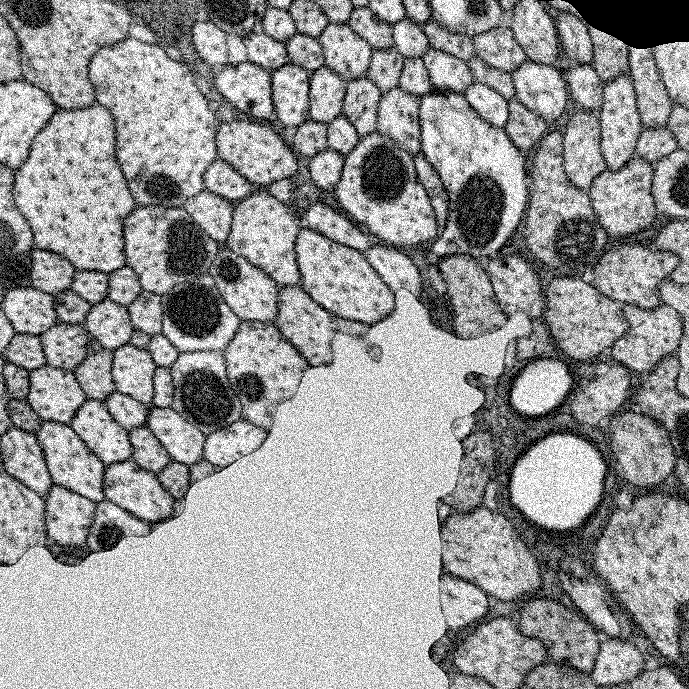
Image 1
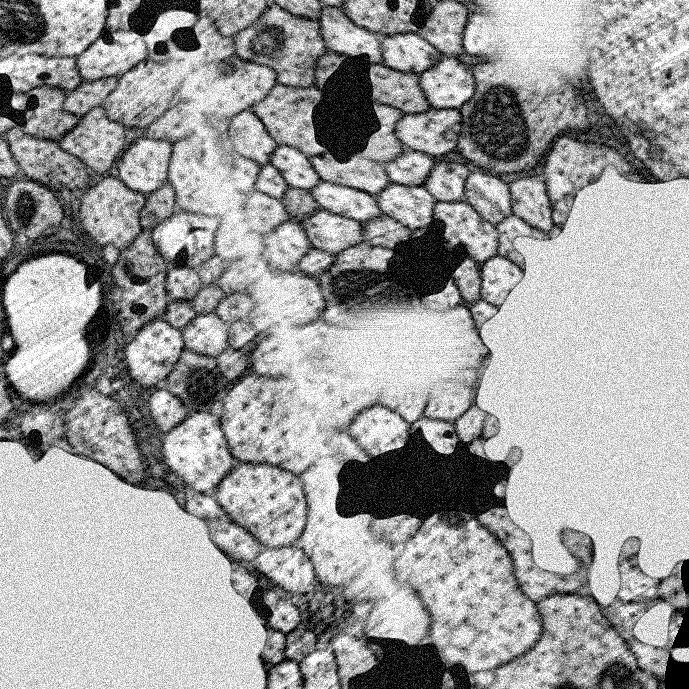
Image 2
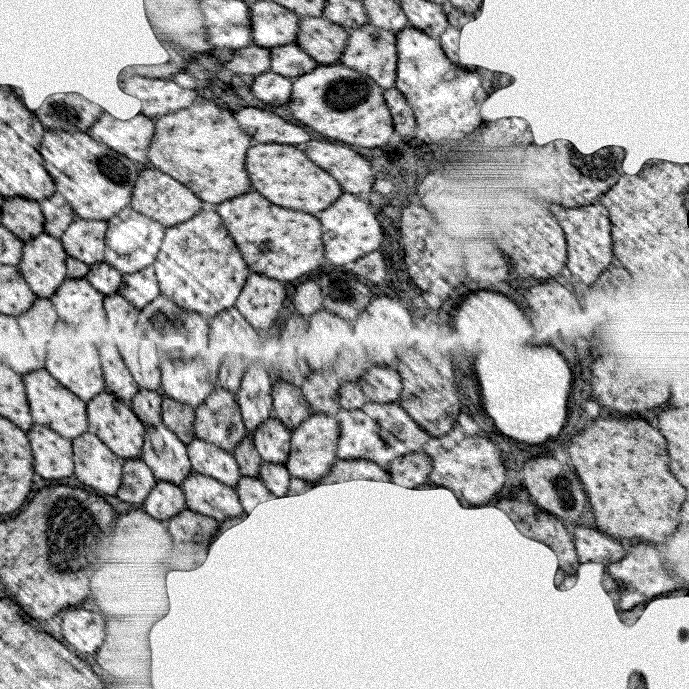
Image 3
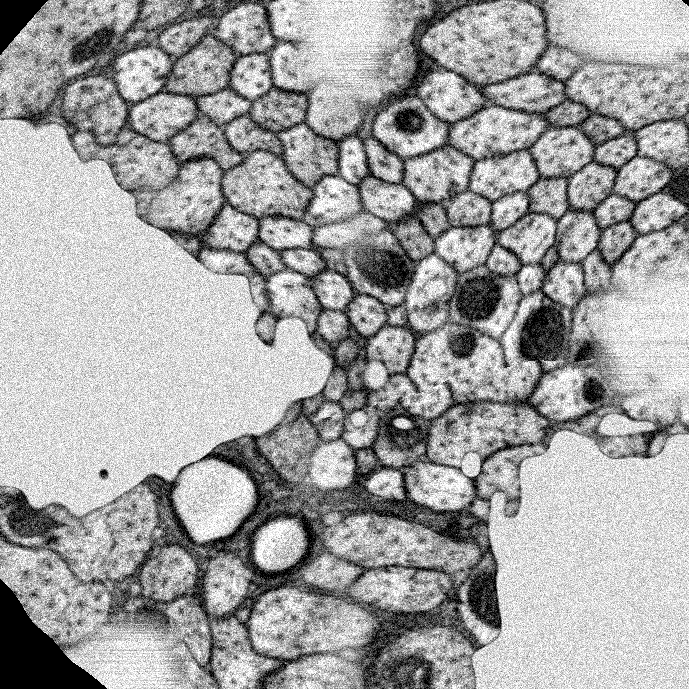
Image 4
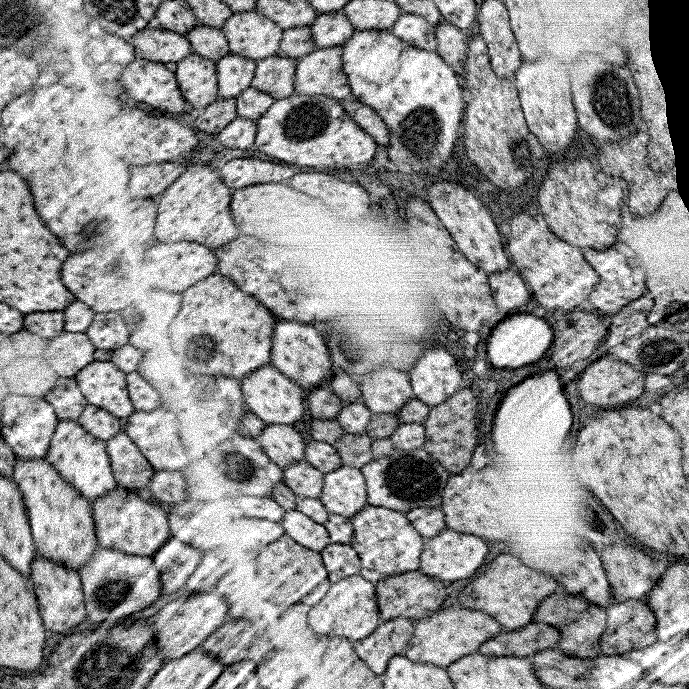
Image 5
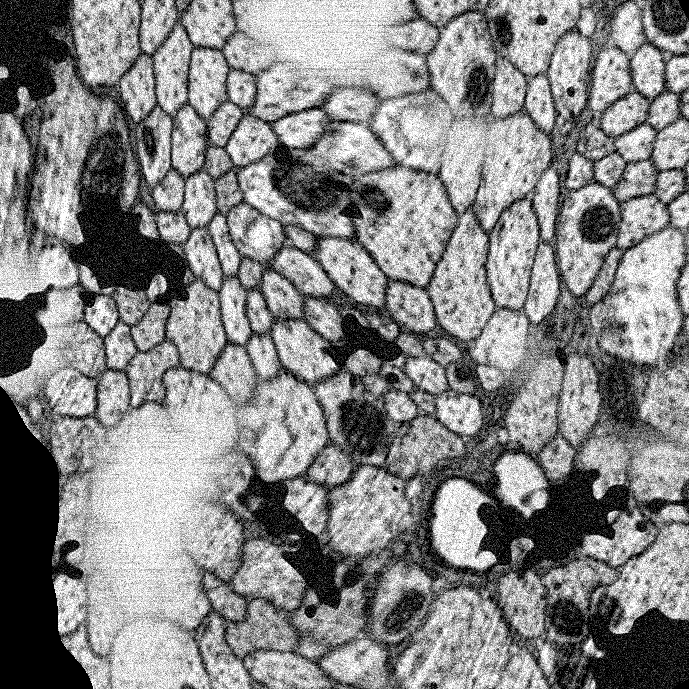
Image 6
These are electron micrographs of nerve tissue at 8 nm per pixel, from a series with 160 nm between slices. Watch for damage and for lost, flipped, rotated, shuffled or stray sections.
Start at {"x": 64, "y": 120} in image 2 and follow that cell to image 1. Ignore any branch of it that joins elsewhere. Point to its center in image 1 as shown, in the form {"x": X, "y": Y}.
{"x": 565, "y": 688}

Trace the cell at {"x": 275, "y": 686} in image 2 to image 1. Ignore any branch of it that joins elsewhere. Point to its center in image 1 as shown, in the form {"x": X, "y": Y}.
{"x": 327, "y": 94}

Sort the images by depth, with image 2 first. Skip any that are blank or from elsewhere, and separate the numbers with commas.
2, 3, 6, 5, 4, 1

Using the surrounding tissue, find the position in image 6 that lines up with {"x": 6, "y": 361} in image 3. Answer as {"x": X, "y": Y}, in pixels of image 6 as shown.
{"x": 180, "y": 8}

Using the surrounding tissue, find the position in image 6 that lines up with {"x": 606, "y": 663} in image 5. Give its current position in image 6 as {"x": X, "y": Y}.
{"x": 228, "y": 667}

